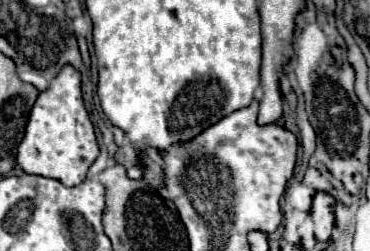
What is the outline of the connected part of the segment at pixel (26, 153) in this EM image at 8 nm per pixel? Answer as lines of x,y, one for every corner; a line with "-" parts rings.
65,65
49,87
37,95
29,111
23,141
17,147
17,165
29,175
51,177
65,187
75,187
85,179
97,155
99,147
93,123
83,105
79,71
73,65

